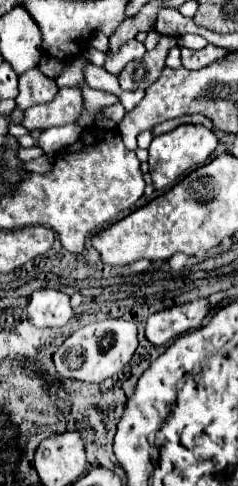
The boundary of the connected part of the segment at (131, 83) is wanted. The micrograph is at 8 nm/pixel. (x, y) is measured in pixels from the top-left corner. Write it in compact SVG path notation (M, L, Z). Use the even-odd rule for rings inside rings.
M162 36L154 50L148 50L140 60L128 62L126 68L118 76L122 90L136 90L136 88L152 86L160 78L160 72L166 66L164 60L172 46L176 46L176 38Z

